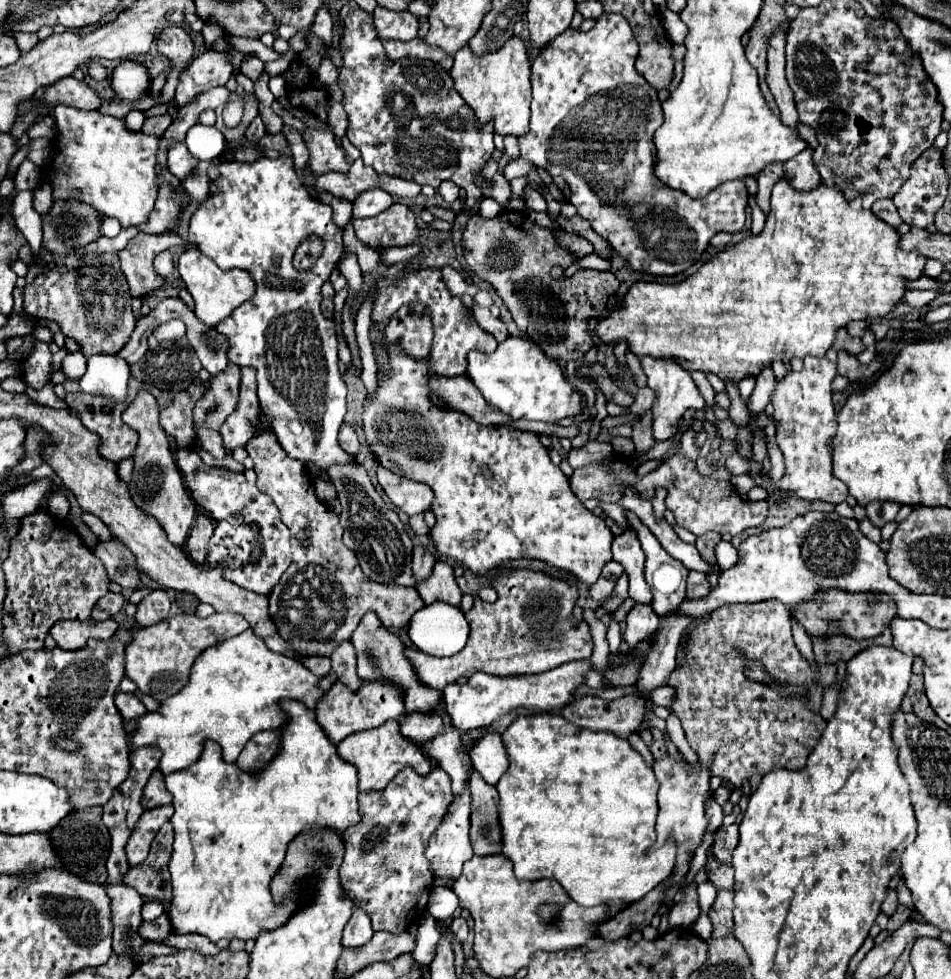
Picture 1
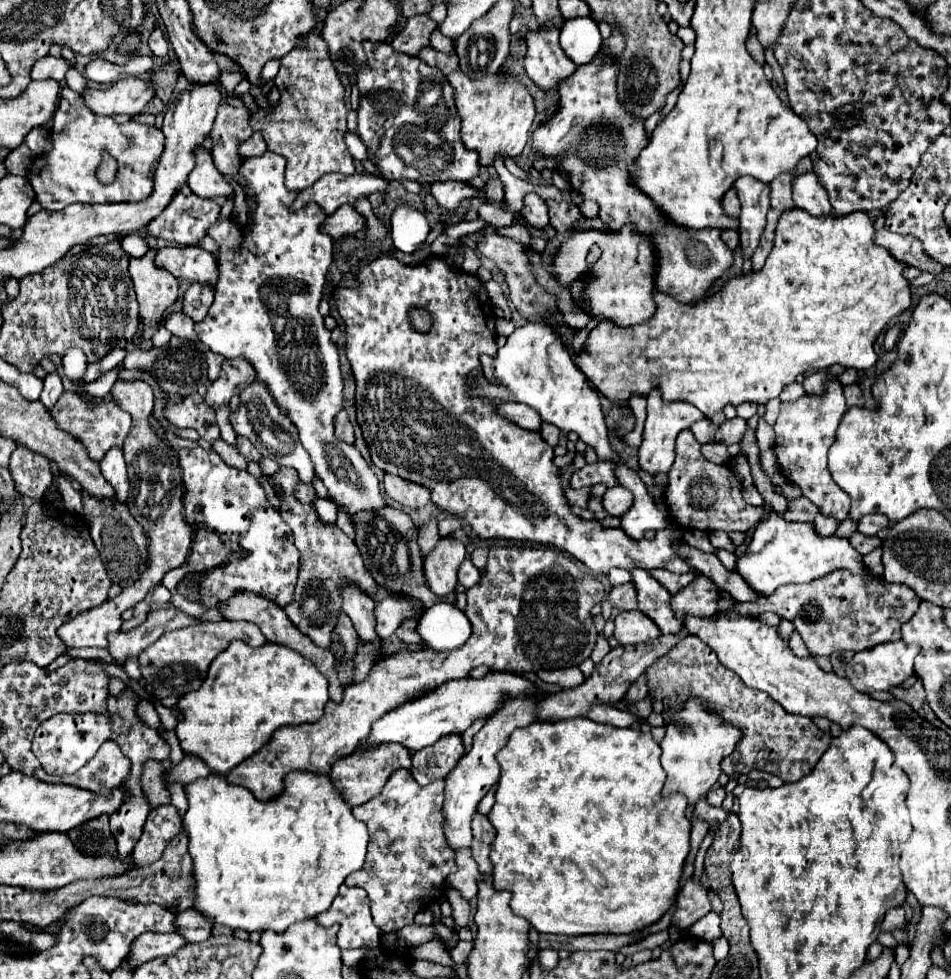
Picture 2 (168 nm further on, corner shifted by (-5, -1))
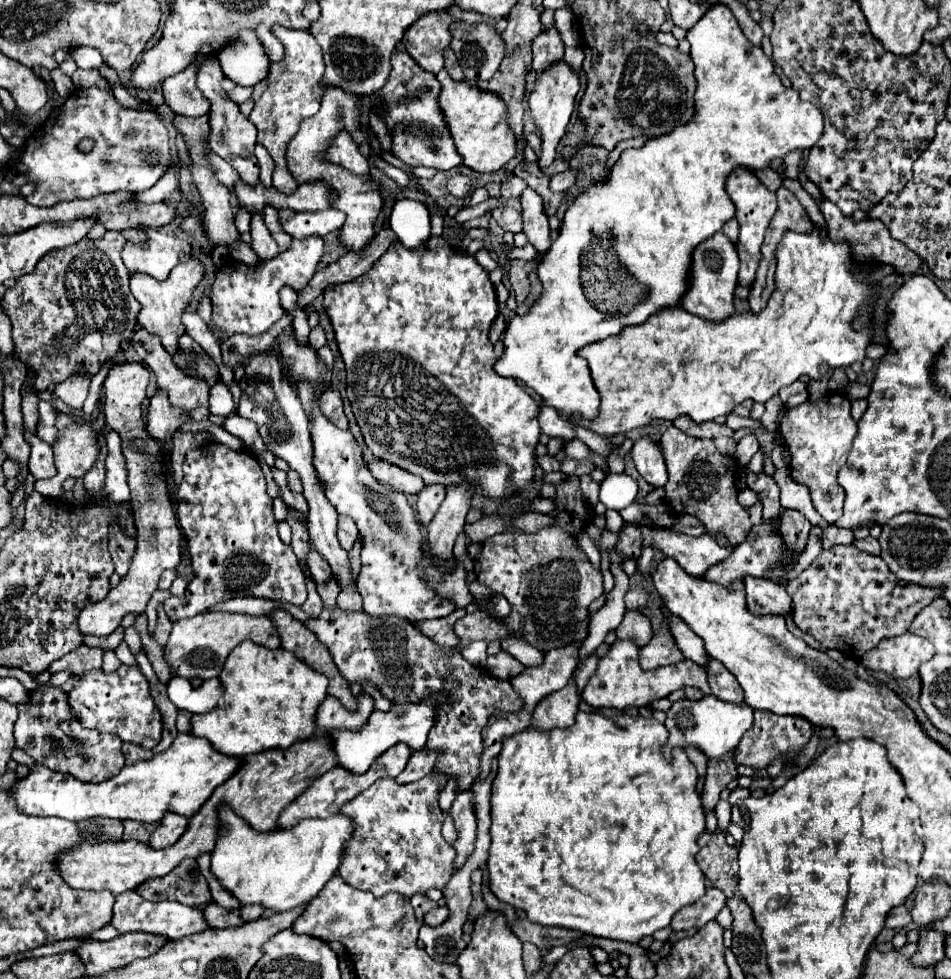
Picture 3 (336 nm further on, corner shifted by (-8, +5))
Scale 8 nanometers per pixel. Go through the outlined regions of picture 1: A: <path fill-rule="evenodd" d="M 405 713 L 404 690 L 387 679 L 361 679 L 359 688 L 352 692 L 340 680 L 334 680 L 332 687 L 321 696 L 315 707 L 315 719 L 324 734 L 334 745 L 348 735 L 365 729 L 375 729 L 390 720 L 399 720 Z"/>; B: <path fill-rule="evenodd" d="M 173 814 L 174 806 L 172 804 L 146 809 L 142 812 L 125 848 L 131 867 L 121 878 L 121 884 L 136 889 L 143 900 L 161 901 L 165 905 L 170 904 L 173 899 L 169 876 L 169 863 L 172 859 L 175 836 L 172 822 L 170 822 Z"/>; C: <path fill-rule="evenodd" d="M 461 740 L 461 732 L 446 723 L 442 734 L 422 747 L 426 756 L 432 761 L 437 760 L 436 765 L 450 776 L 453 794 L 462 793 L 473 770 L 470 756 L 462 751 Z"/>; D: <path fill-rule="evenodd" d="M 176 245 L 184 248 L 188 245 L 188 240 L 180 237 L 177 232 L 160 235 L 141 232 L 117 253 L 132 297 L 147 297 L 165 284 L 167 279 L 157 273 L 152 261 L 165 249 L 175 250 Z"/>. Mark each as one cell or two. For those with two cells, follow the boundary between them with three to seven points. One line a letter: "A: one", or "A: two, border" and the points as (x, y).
A: one
B: two, border (169, 821), (155, 834), (146, 858), (139, 864), (131, 866)
C: one
D: one

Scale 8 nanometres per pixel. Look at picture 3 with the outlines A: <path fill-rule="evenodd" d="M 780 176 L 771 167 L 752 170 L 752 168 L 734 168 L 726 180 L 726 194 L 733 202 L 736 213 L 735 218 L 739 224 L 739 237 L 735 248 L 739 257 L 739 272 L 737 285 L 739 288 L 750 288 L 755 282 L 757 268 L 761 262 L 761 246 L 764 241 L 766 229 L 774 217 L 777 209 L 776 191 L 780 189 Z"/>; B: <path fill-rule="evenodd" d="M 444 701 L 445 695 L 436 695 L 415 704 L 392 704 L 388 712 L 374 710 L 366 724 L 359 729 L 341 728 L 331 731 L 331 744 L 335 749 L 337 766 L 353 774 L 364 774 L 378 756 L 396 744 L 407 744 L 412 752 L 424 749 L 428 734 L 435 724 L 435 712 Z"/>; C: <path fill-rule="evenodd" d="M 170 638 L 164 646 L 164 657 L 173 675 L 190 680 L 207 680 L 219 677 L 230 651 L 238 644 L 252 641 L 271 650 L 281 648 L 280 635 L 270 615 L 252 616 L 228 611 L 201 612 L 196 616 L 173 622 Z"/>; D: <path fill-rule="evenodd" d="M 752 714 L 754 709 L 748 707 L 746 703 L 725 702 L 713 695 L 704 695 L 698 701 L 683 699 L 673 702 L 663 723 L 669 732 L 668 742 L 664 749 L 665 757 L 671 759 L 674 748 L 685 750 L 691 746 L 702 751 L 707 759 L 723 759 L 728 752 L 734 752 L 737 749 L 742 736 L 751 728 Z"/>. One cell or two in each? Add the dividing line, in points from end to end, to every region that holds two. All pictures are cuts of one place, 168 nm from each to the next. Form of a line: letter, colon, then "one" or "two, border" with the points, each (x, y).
A: two, border (744, 168), (753, 173), (774, 193)
B: one
C: one
D: one

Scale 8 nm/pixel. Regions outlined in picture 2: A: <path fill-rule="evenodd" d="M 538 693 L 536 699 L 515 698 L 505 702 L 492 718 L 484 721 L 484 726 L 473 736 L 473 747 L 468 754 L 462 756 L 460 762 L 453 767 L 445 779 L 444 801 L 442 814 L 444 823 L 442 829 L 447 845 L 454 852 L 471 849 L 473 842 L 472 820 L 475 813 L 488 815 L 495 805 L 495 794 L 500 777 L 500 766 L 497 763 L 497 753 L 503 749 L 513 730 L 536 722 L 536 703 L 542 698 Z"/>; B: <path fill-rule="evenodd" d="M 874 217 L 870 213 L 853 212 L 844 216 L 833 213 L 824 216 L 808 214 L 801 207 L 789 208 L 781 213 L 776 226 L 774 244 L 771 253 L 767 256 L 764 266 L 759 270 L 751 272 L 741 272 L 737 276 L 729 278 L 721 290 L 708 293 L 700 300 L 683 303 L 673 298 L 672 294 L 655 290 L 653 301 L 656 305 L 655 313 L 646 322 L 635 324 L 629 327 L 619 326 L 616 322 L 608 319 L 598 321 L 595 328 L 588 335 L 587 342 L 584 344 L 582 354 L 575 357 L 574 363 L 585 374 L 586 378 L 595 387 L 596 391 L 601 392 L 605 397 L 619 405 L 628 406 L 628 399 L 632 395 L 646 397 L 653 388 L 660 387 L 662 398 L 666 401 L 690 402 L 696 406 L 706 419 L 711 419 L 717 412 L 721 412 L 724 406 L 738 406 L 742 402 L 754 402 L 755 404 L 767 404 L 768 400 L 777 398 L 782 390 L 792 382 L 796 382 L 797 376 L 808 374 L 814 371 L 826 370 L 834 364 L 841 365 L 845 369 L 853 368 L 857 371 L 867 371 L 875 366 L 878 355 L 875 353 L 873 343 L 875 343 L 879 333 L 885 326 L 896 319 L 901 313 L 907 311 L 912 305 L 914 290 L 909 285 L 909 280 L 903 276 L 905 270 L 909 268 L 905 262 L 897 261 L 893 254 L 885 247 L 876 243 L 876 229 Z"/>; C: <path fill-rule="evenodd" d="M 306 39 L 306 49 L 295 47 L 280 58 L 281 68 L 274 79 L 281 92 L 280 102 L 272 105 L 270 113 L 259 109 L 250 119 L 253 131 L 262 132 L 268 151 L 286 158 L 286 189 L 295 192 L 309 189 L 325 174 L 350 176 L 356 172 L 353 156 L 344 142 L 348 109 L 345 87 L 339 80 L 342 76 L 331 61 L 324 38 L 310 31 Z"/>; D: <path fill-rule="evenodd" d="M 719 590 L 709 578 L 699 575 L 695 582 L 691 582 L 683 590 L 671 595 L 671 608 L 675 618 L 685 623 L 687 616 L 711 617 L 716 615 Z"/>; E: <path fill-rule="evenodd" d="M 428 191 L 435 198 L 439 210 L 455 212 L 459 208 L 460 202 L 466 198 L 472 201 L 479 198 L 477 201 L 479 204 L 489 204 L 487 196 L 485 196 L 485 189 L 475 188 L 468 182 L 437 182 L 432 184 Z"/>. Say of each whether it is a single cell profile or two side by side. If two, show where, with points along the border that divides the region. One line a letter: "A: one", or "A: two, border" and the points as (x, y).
A: two, border (496, 784), (478, 802), (476, 807), (478, 812)
B: one
C: one
D: one
E: one

